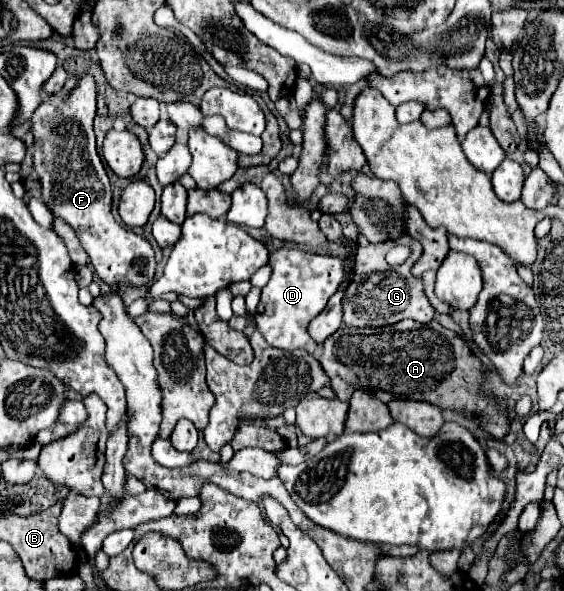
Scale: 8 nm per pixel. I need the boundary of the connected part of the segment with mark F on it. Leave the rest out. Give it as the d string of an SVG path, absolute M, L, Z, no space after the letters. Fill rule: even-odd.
M83 73L77 85L63 97L43 93L43 105L31 117L31 133L37 145L33 167L41 183L43 203L55 217L73 227L99 279L107 285L147 285L155 275L151 243L121 227L111 213L113 191L95 147L95 97L95 77L89 73Z

